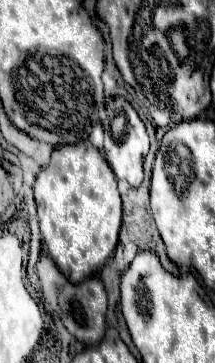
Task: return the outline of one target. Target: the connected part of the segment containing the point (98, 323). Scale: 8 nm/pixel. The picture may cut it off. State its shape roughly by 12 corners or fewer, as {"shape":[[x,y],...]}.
{"shape":[[43,252],[41,290],[87,346],[105,338],[107,294],[97,276],[79,286]]}

